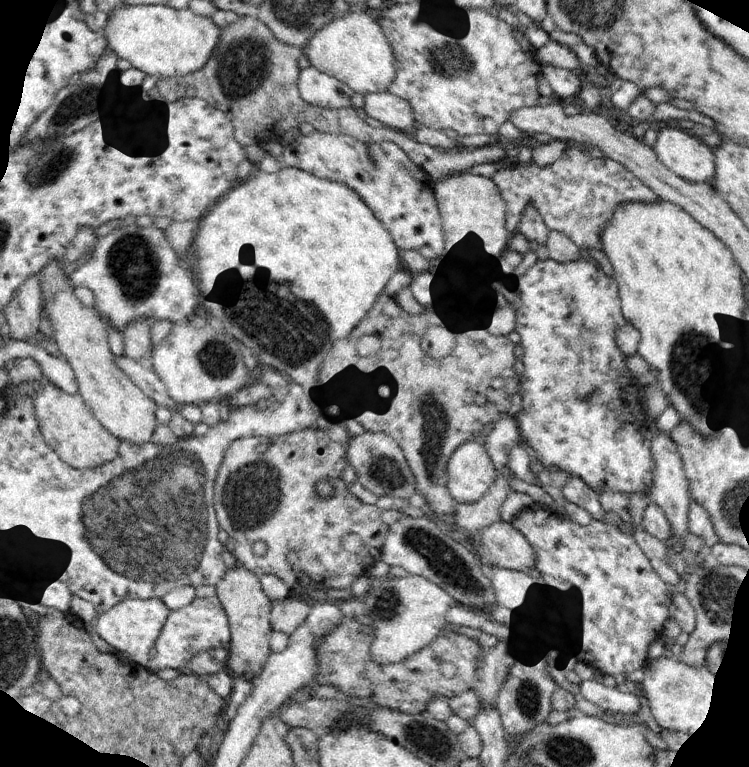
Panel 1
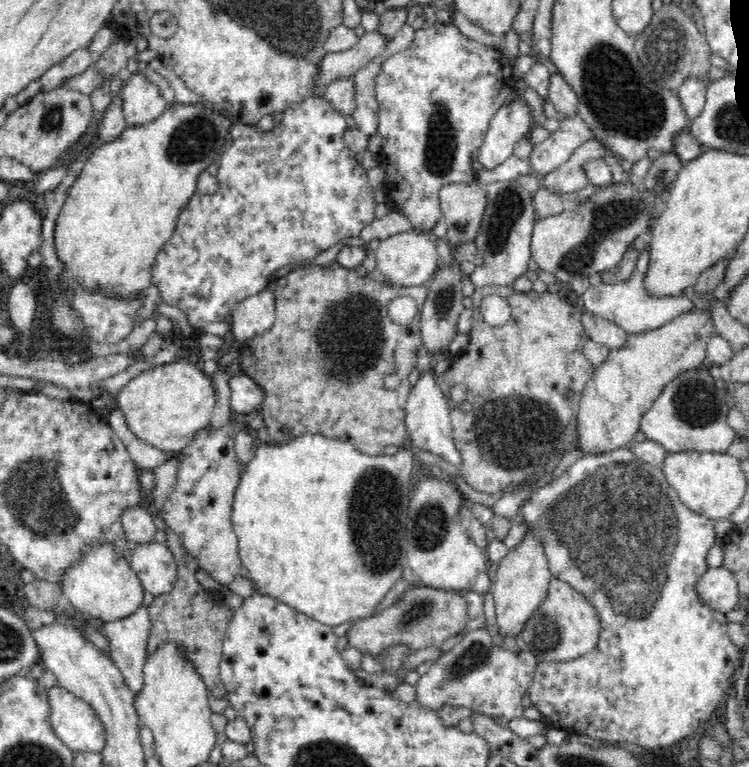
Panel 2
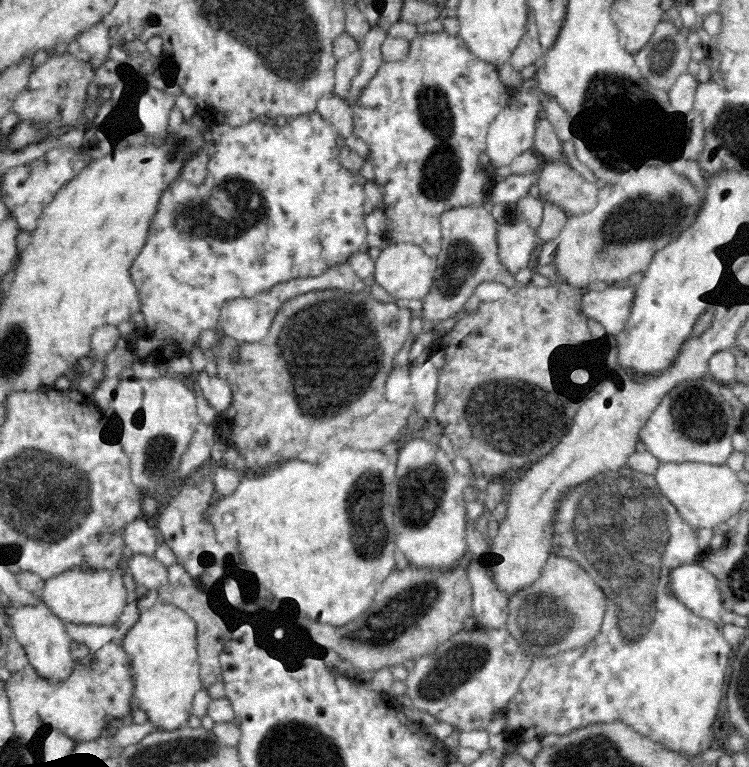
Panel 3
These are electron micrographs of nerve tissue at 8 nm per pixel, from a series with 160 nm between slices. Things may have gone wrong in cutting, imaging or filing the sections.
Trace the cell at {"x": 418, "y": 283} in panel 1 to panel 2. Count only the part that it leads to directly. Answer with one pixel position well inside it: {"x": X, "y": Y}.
{"x": 246, "y": 395}

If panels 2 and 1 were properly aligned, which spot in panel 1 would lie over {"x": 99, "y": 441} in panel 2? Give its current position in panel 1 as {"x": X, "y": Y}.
{"x": 466, "y": 130}

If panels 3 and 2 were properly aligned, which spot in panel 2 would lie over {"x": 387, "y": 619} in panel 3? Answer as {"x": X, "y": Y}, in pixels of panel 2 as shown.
{"x": 397, "y": 625}

